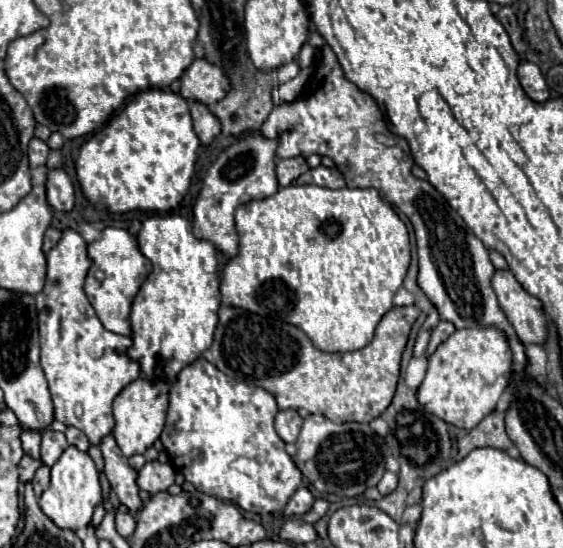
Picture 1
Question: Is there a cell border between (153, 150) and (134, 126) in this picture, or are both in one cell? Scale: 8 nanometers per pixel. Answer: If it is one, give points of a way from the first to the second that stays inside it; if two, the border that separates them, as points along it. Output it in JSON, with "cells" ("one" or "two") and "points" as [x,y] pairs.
{"cells":"one","points":[[144,137]]}

